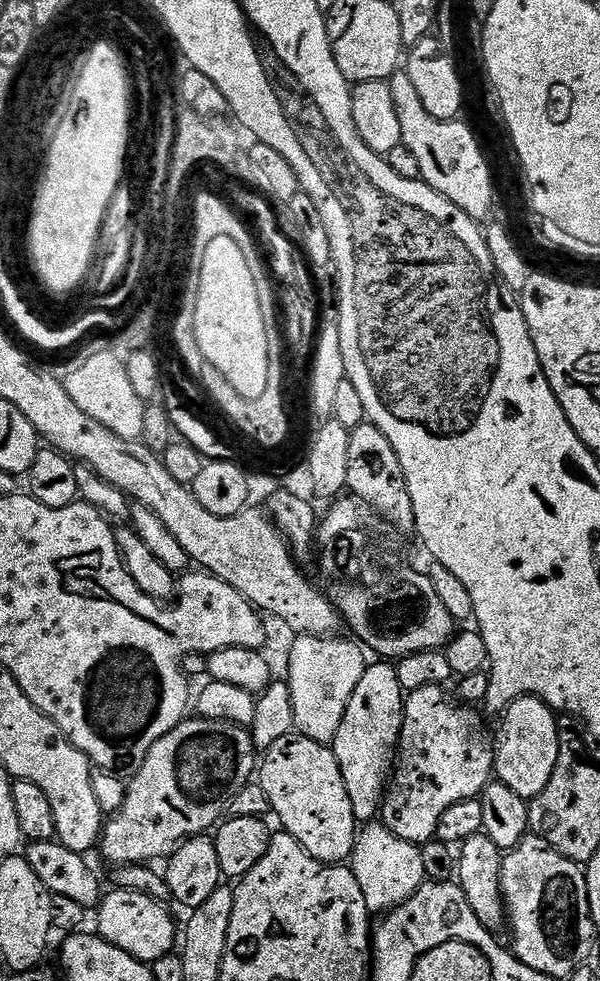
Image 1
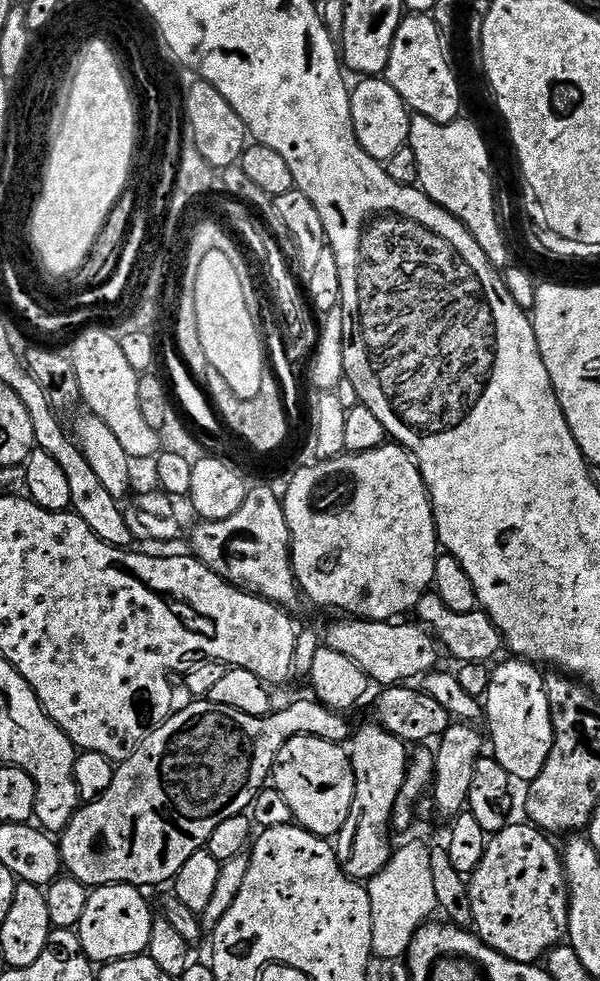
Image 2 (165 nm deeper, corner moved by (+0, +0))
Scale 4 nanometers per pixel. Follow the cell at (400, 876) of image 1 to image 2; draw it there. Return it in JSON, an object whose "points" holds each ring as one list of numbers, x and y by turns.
{"points":[[410,842,393,851,386,867,367,883,371,908,371,944,373,955,383,960,407,955,409,942,421,924,439,909,430,869,431,849,420,842]]}

